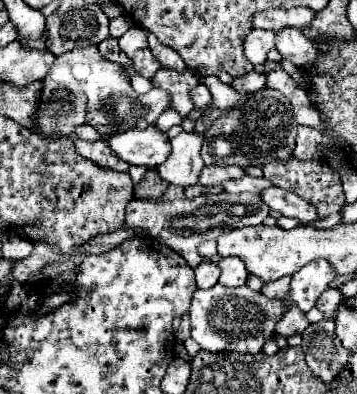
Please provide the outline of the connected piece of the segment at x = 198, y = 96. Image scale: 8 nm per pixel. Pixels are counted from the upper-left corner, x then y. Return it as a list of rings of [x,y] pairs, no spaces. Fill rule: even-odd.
[[[199,82],[199,84],[191,90],[191,100],[193,100],[193,104],[195,104],[197,110],[211,106],[211,94],[209,94],[209,90],[205,88],[205,84]]]

